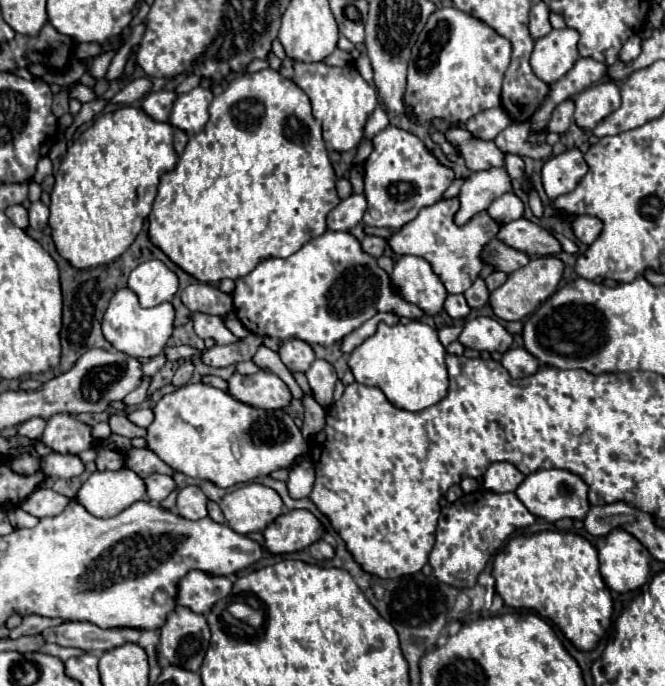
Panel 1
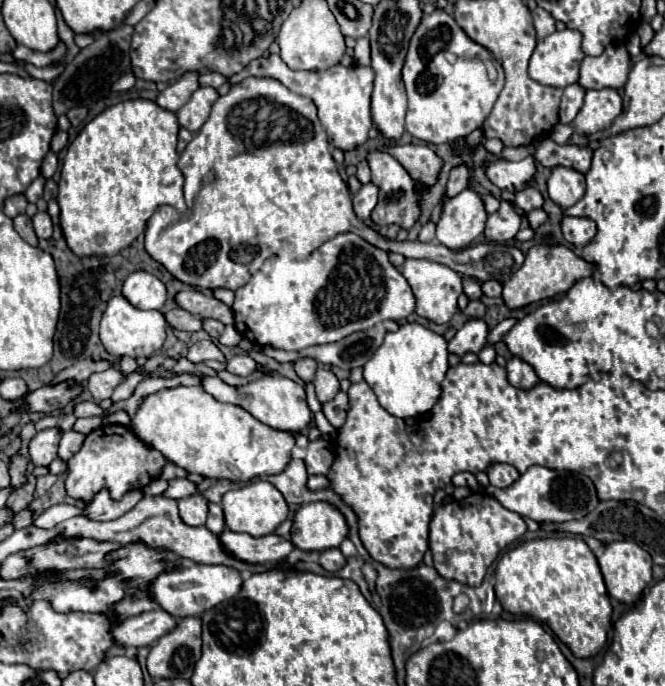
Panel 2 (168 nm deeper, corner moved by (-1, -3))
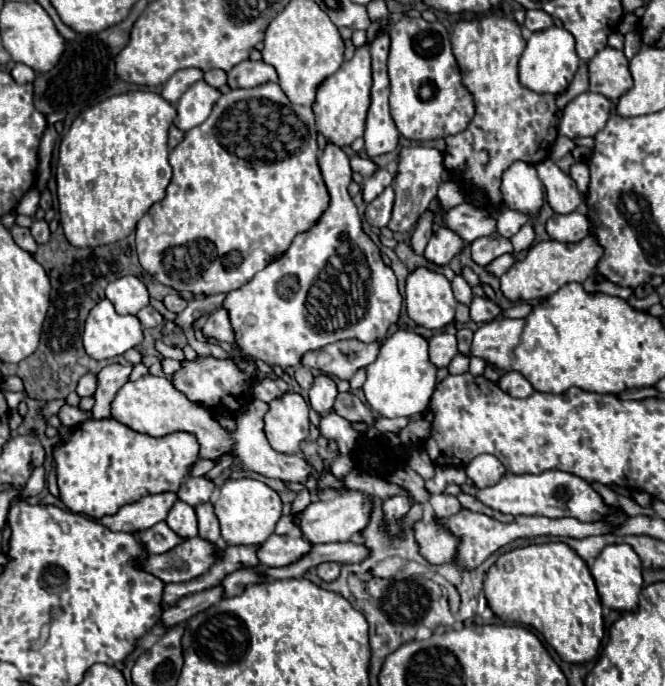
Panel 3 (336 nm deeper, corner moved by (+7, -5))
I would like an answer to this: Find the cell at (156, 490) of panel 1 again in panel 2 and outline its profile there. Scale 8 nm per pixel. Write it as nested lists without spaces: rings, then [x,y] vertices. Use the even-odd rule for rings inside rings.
[[[172,479],[168,481],[168,489],[162,493],[164,497],[170,497],[170,499],[182,499],[182,497],[188,497],[196,491],[196,485],[188,479]]]

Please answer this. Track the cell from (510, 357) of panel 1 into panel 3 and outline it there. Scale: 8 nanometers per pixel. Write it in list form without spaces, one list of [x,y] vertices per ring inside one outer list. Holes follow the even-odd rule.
[[[510,371],[510,373],[504,373],[498,381],[500,389],[504,389],[508,395],[512,397],[518,397],[518,399],[524,399],[524,397],[530,397],[532,395],[532,385],[524,379],[522,373],[518,371]]]

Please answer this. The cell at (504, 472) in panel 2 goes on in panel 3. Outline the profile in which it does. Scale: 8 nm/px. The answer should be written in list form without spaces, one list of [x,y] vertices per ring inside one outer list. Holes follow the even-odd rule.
[[[478,455],[476,459],[472,459],[466,465],[466,475],[478,485],[478,487],[488,487],[488,485],[496,485],[496,481],[500,481],[500,477],[504,477],[506,469],[504,465],[492,457],[492,455]]]

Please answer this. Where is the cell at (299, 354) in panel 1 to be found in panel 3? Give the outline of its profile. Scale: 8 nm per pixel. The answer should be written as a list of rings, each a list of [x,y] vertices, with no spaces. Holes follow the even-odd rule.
[[[298,367],[296,373],[294,373],[294,379],[298,381],[298,385],[302,389],[310,389],[312,387],[312,381],[314,381],[314,375],[306,367]]]

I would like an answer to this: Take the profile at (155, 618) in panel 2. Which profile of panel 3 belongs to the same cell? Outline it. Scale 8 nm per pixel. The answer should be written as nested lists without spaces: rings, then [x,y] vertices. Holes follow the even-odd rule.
[[[220,585],[216,587],[210,587],[206,591],[200,591],[200,593],[194,593],[194,595],[188,595],[188,597],[182,597],[176,605],[168,607],[164,613],[162,613],[162,621],[164,625],[172,627],[172,625],[180,625],[180,623],[186,623],[192,615],[208,609],[210,605],[214,605],[216,601],[220,601],[224,597],[224,589],[220,589]]]

